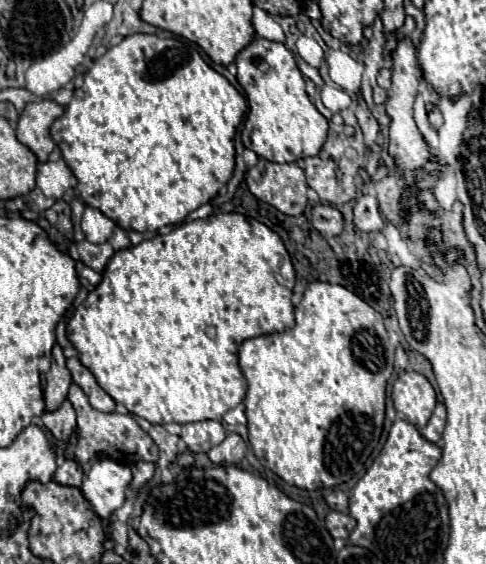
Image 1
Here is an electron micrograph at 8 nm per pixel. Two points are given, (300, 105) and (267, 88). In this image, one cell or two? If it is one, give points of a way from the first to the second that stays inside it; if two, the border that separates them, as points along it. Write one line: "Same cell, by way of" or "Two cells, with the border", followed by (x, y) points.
Same cell, by way of (299, 106)

